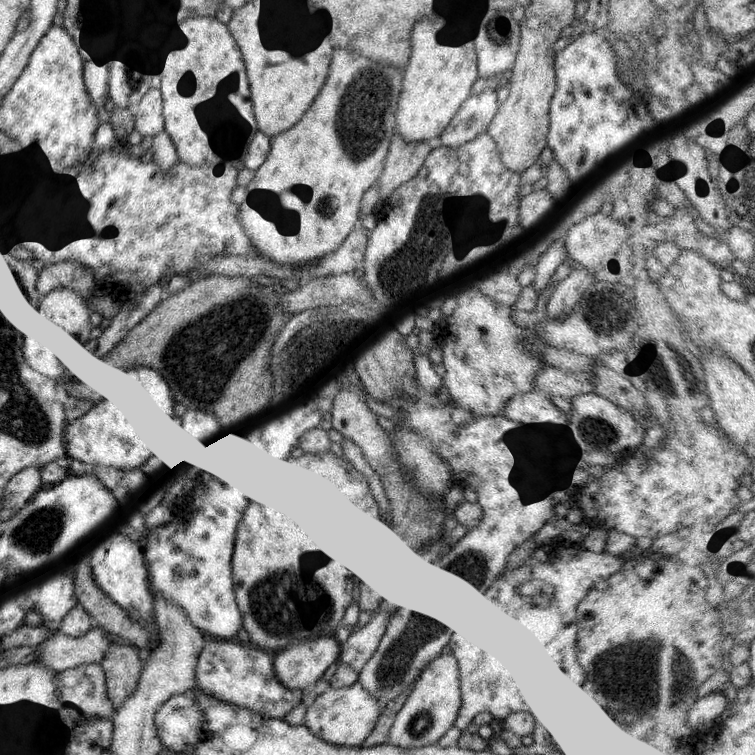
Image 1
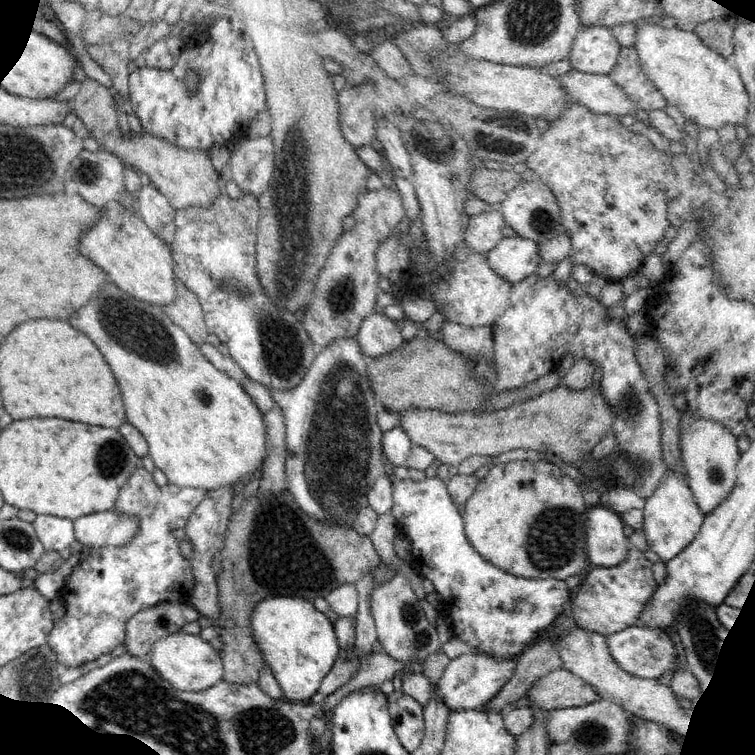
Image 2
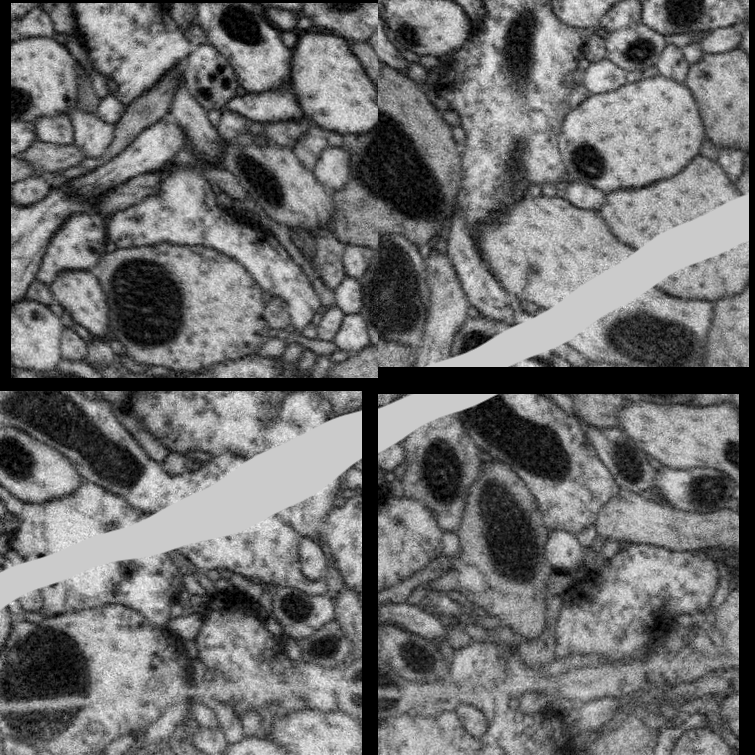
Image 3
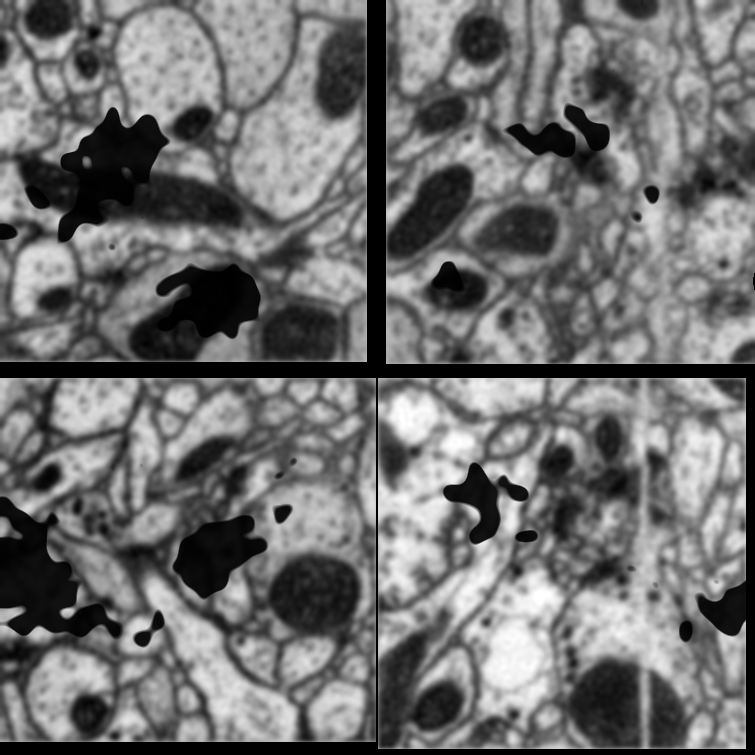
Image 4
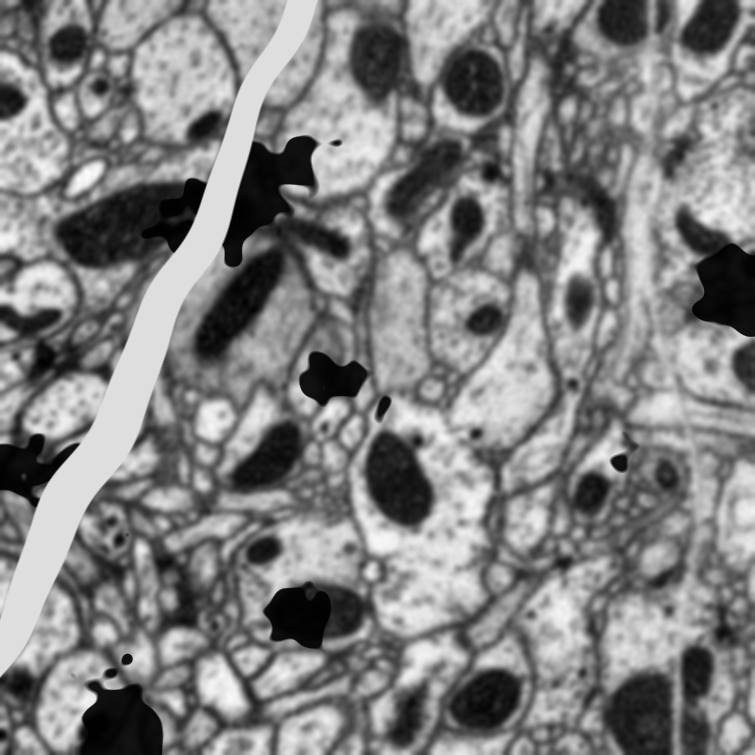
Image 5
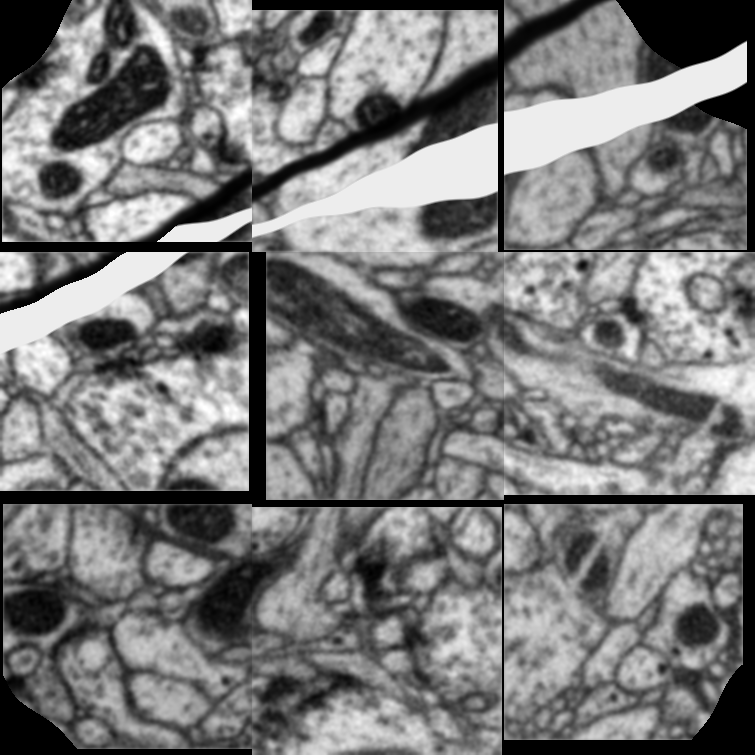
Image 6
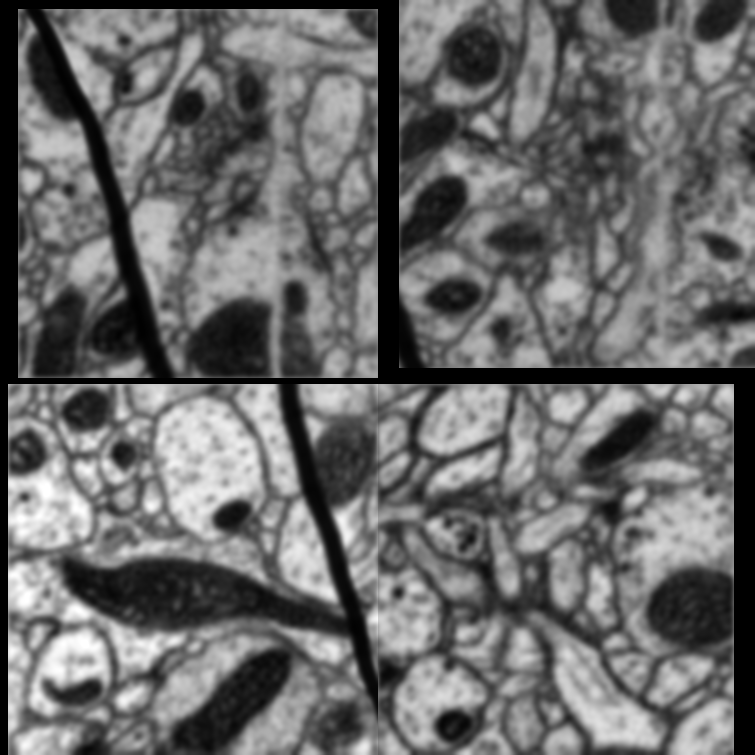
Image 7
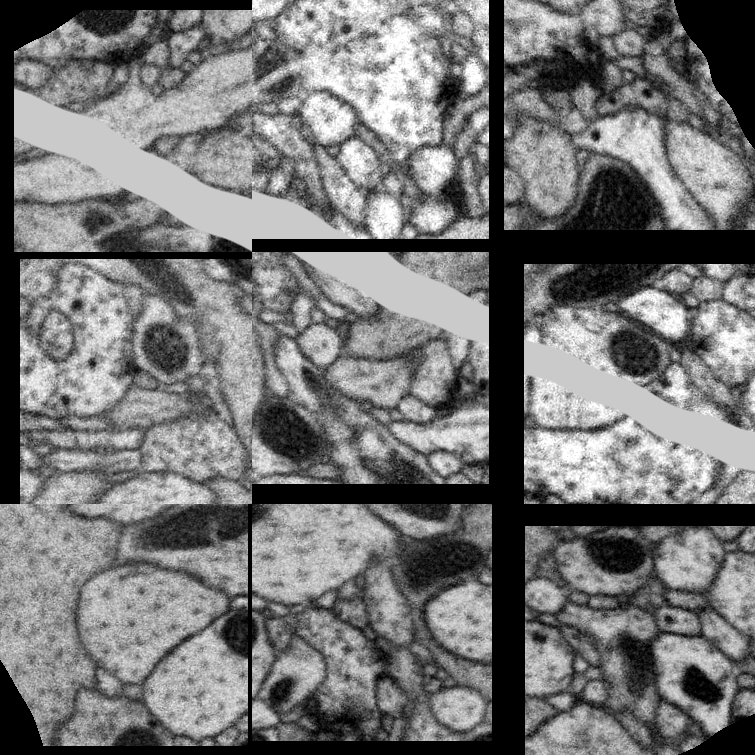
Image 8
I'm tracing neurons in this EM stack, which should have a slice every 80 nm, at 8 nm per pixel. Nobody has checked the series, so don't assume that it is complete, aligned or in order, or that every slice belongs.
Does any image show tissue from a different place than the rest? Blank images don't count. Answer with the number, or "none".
none

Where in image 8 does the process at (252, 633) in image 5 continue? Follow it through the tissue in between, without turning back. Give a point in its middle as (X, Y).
(595, 353)

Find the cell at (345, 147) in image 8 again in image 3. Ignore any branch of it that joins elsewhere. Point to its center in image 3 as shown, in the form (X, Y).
(312, 560)

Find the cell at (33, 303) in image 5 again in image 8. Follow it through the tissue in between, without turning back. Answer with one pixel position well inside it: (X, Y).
(459, 707)

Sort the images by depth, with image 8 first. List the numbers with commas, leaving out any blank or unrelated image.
8, 6, 2, 1, 3, 4, 7, 5

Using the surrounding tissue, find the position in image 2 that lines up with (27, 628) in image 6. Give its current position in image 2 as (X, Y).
(710, 625)

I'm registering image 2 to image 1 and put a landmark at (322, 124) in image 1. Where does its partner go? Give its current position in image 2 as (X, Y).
(124, 363)

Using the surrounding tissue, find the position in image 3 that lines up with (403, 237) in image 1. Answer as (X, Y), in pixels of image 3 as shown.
(513, 408)

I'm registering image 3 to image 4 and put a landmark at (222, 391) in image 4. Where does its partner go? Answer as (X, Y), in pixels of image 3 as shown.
(350, 221)

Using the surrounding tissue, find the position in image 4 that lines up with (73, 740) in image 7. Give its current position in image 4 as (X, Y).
(47, 343)

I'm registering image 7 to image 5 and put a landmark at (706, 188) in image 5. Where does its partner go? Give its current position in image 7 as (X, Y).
(727, 189)

